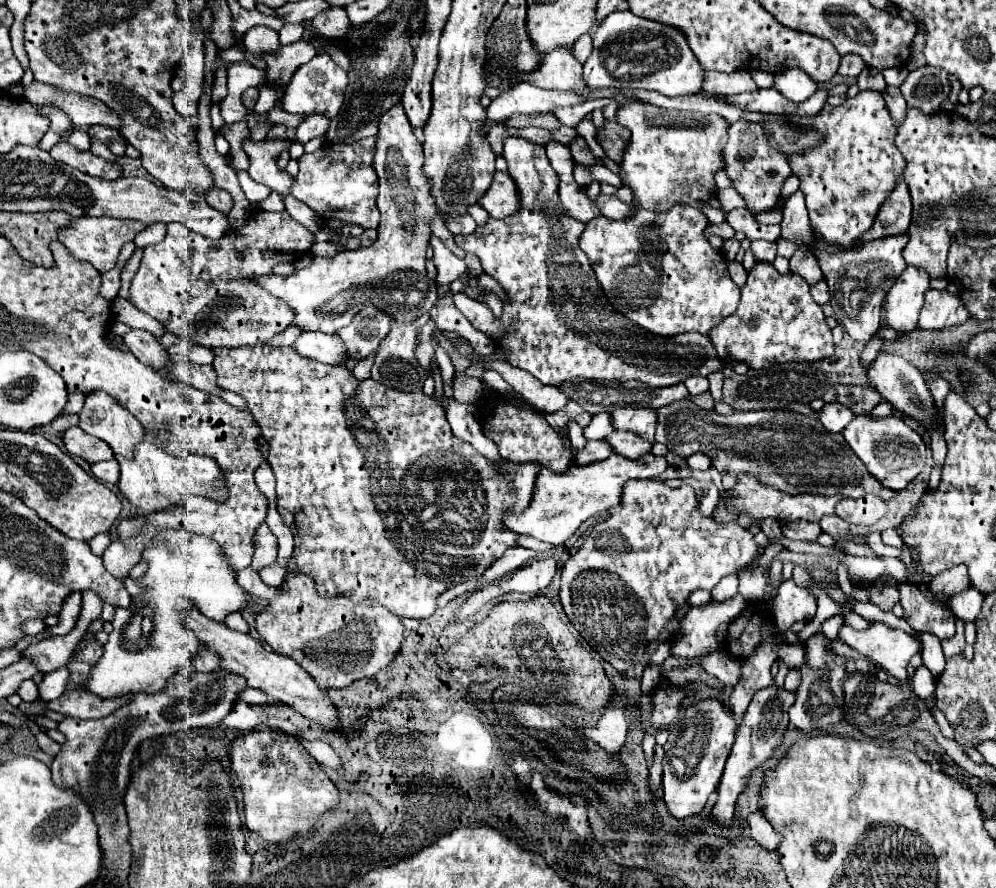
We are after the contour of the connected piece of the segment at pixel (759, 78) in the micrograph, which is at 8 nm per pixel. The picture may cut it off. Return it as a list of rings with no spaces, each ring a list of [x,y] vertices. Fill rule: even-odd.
[[[749,70],[754,82],[759,88],[774,86],[774,74],[762,70]]]

